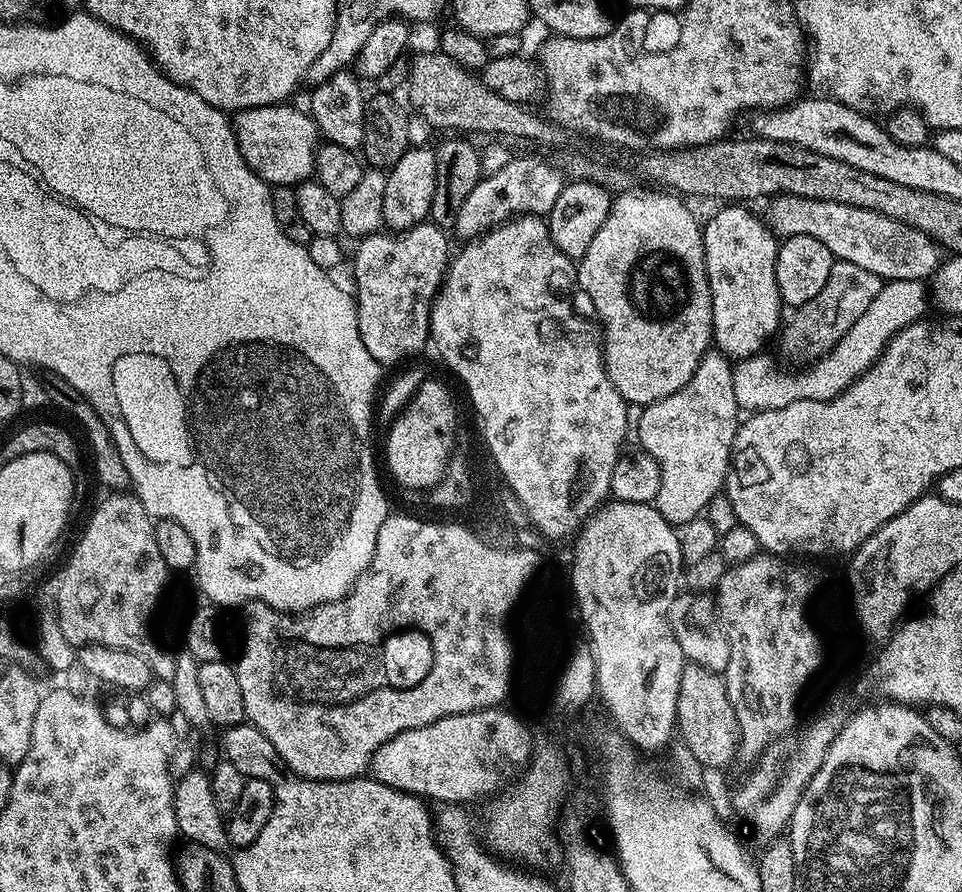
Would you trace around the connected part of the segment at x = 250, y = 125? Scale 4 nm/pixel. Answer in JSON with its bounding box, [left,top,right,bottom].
[234,102,318,186]

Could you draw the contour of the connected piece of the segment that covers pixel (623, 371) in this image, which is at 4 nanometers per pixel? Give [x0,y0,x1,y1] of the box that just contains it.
[578,186,712,405]

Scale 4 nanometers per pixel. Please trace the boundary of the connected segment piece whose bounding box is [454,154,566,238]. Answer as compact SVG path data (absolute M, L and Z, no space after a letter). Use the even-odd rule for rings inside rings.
M513 155L505 168L498 170L498 174L484 176L467 195L466 202L458 210L455 234L463 238L475 238L498 224L505 224L513 216L544 216L554 206L554 202L558 202L558 194L562 194L566 183L565 173L557 165L556 168L540 156Z

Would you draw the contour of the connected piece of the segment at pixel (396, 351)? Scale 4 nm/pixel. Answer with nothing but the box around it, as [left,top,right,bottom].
[352,222,450,366]

